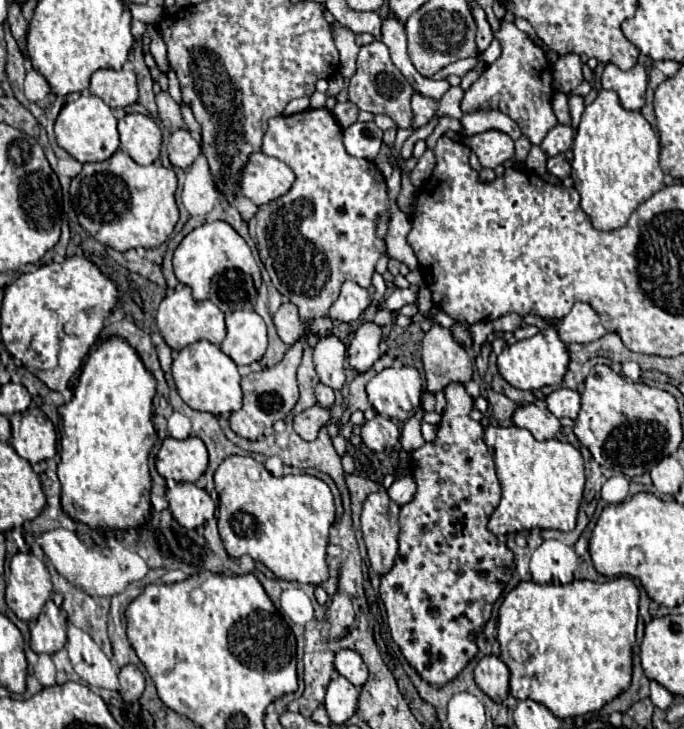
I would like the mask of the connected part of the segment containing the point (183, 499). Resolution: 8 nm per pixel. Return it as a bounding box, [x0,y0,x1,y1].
[166,482,216,528]

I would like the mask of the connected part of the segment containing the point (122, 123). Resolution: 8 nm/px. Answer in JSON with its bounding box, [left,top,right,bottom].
[118,114,162,164]

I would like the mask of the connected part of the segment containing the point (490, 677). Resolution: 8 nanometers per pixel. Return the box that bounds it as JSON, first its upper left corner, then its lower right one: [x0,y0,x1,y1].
[474,656,508,702]

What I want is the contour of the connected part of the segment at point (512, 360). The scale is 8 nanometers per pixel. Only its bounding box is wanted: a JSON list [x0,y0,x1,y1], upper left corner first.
[498,328,568,390]

